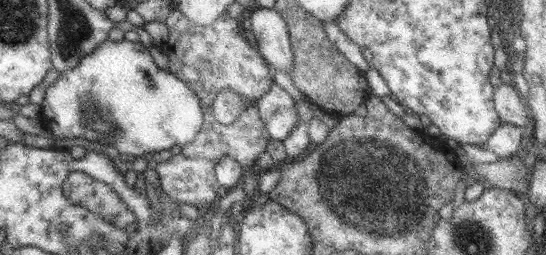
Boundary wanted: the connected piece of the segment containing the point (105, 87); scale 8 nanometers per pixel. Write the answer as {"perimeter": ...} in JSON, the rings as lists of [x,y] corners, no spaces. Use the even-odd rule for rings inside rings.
{"perimeter":[[[109,39],[101,43],[95,52],[91,52],[91,54],[85,56],[85,58],[79,62],[79,66],[75,66],[75,68],[69,68],[69,70],[65,70],[65,72],[62,72],[61,75],[59,75],[59,79],[57,79],[57,81],[55,81],[55,83],[50,85],[49,89],[47,89],[46,99],[42,104],[43,122],[46,124],[46,127],[49,130],[53,130],[53,134],[55,134],[57,138],[60,138],[61,140],[66,138],[81,138],[88,139],[93,143],[105,142],[105,145],[114,147],[122,154],[122,156],[127,156],[127,158],[143,157],[143,154],[152,154],[154,152],[161,152],[162,150],[170,151],[173,146],[178,146],[181,148],[188,143],[192,143],[192,140],[197,137],[199,130],[202,130],[203,118],[204,113],[202,103],[199,102],[199,97],[194,93],[194,90],[170,70],[165,71],[159,68],[159,66],[155,64],[153,56],[149,54],[148,48],[143,46],[141,41],[131,42],[129,40],[121,40],[117,42]],[[95,104],[103,108],[103,112],[105,112],[105,118],[107,118],[107,120],[115,120],[115,122],[119,124],[119,126],[116,126],[116,132],[113,135],[103,135],[102,133],[96,132],[95,130],[86,128],[84,126],[84,114],[86,114],[87,109],[91,109],[91,107],[97,107]]]}

